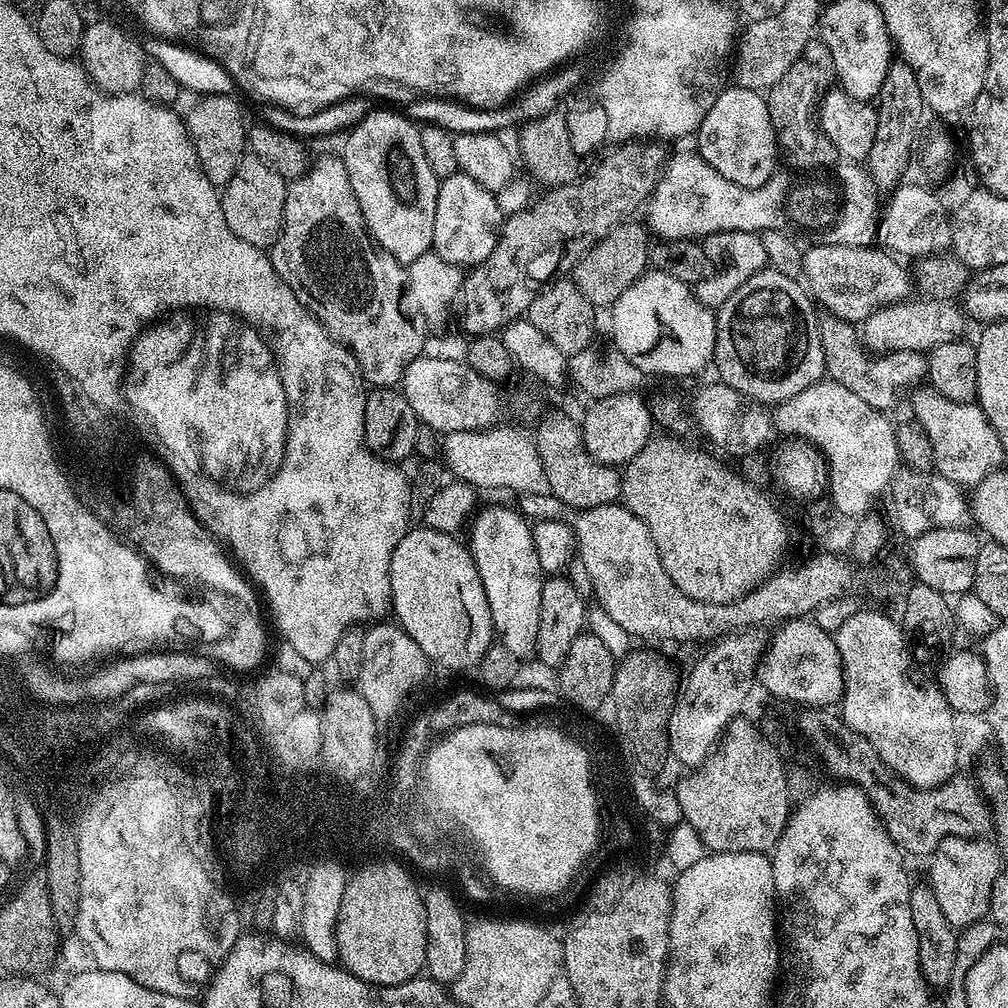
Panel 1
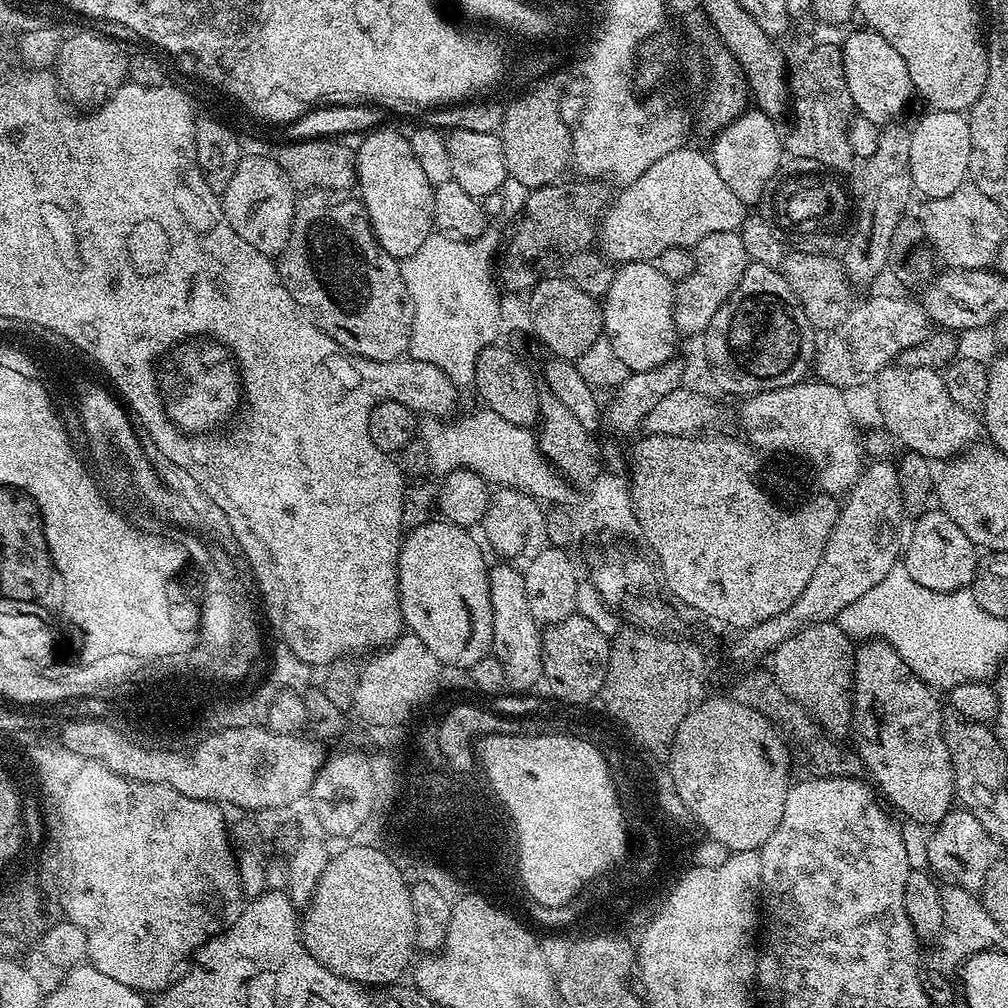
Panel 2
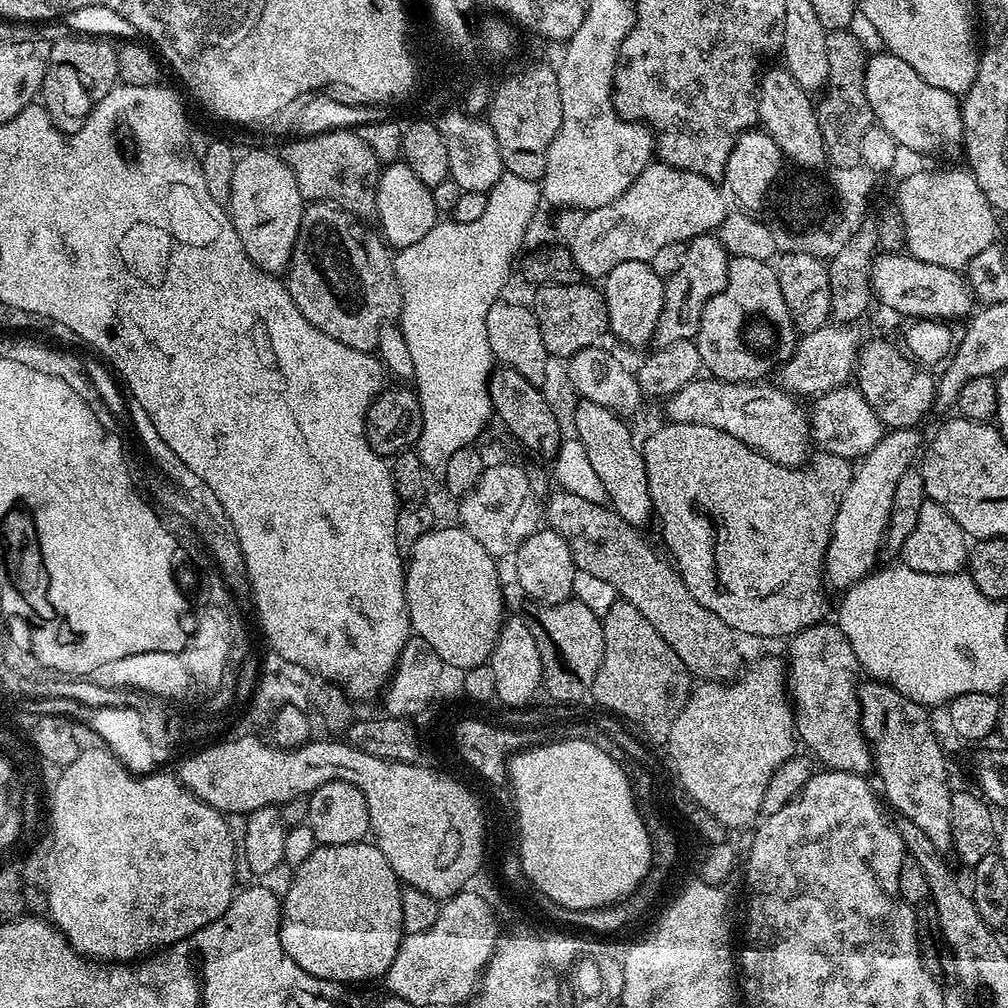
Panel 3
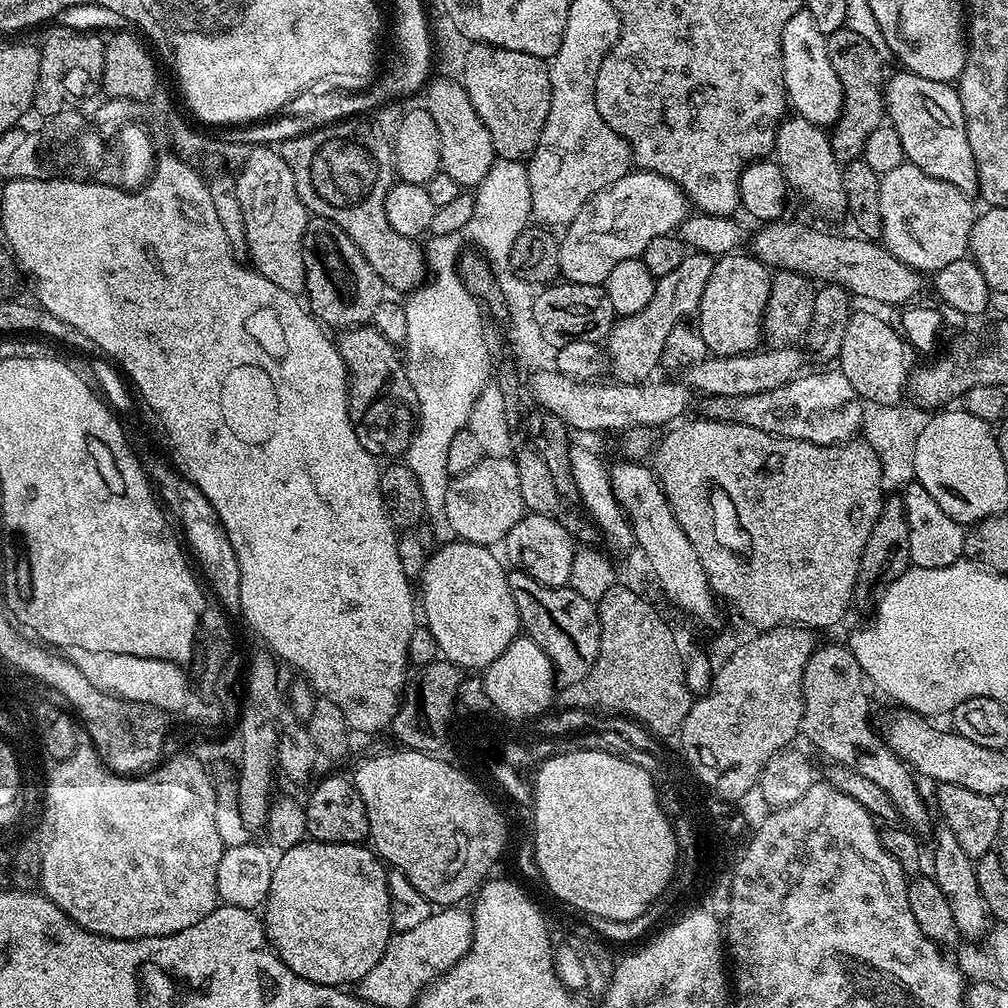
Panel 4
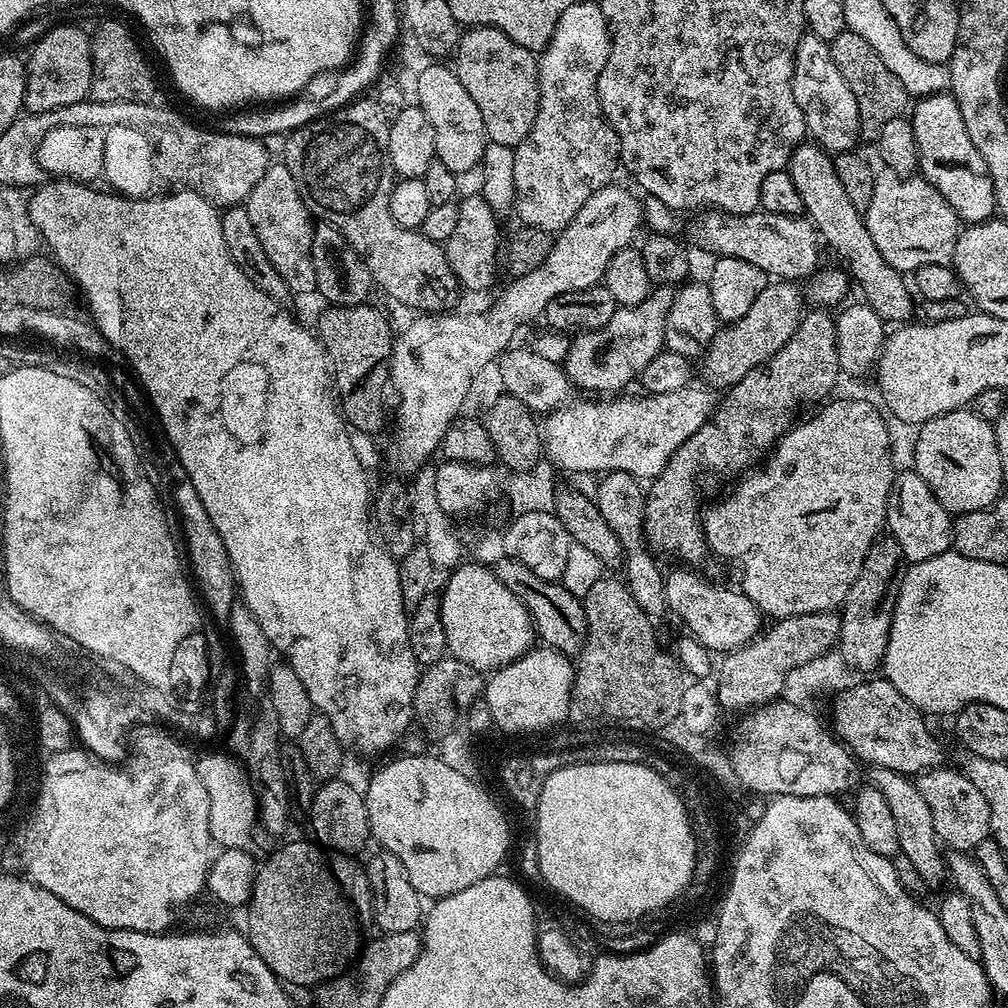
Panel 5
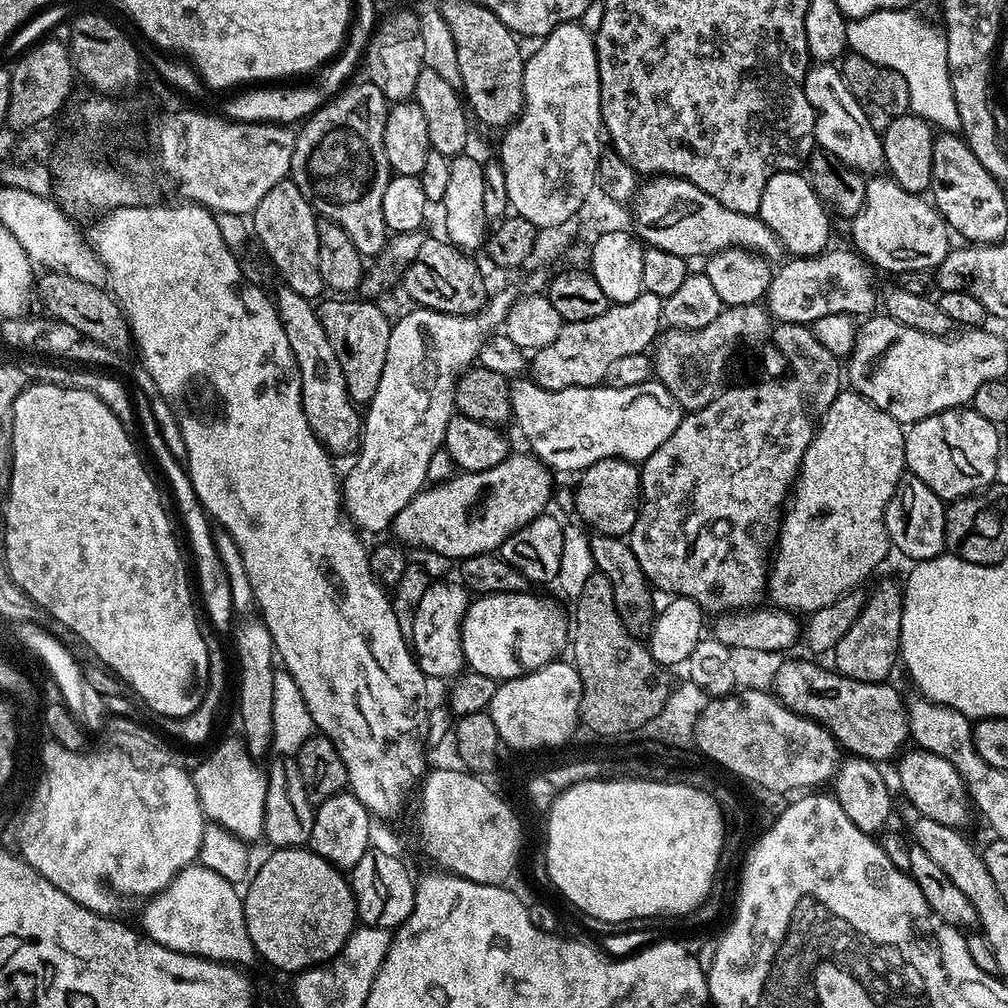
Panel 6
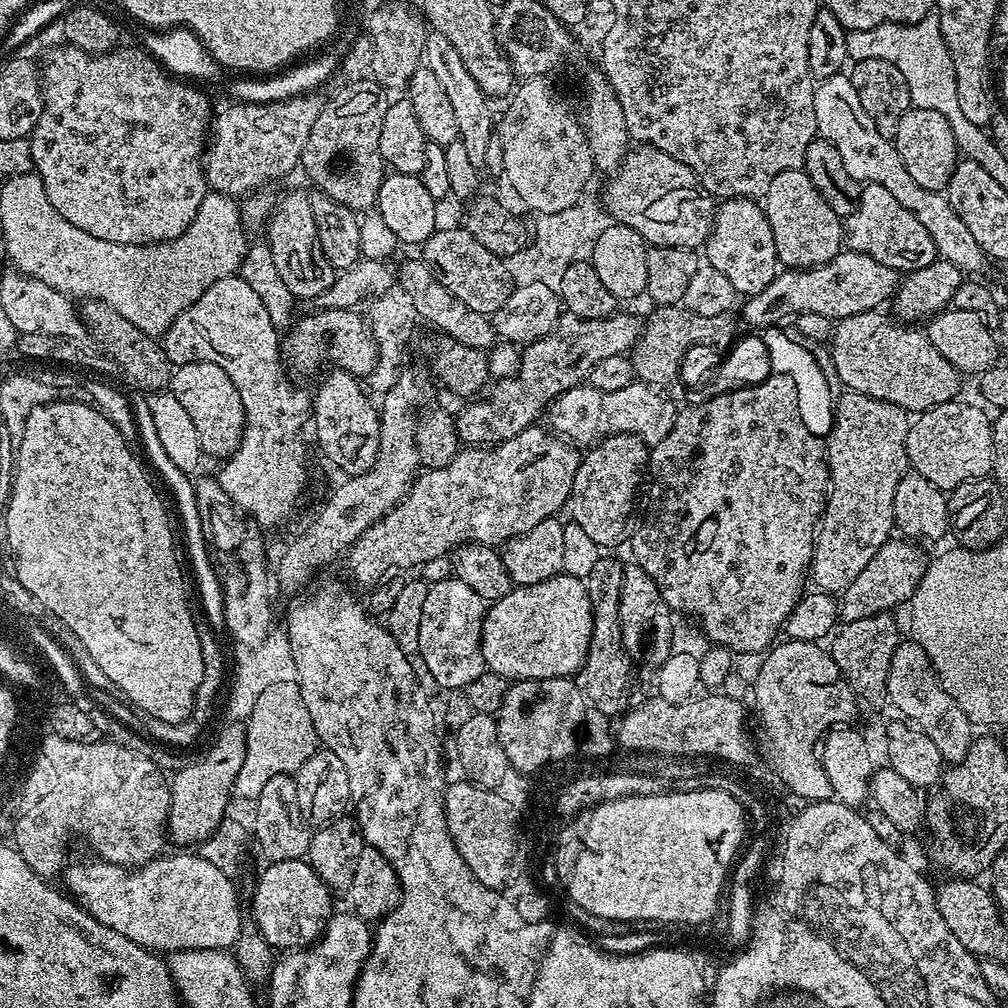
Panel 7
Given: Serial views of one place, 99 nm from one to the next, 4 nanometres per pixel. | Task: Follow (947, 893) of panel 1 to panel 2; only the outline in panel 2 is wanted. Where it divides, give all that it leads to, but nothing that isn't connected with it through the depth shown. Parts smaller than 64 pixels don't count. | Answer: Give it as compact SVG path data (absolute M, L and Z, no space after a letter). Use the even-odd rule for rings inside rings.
M953 810L946 813L931 832L932 837L928 840L927 867L941 881L964 888L967 892L979 893L984 874L994 859L992 851L997 851L998 848L997 841L987 832L986 826L982 826L967 810Z

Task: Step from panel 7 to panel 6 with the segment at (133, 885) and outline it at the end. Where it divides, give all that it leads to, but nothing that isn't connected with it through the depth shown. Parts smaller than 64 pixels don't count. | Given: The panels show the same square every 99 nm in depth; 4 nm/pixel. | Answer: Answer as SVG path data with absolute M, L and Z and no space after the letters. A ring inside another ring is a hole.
M198 862L192 864L190 867L184 868L175 876L174 879L168 884L168 887L158 893L156 896L151 897L145 904L147 904L142 914L142 930L149 939L158 942L159 945L166 946L167 949L172 949L178 953L188 953L191 956L201 956L206 960L216 960L220 963L233 963L237 966L248 966L244 964L255 961L255 948L253 942L250 941L249 931L246 929L245 910L243 895L239 892L239 889L228 879L224 879L220 874L210 870L208 867L201 866Z

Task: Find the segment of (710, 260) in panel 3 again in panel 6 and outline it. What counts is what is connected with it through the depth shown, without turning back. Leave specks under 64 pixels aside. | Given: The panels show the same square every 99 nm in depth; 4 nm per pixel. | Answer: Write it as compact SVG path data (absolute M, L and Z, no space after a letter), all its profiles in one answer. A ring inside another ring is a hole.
M643 291L634 302L612 304L606 314L598 314L598 318L586 318L582 322L567 322L550 346L539 349L530 360L530 376L540 387L558 391L567 387L594 387L605 383L610 366L618 362L618 358L626 358L626 354L648 352L655 345L662 332L664 318L664 300L658 294Z

